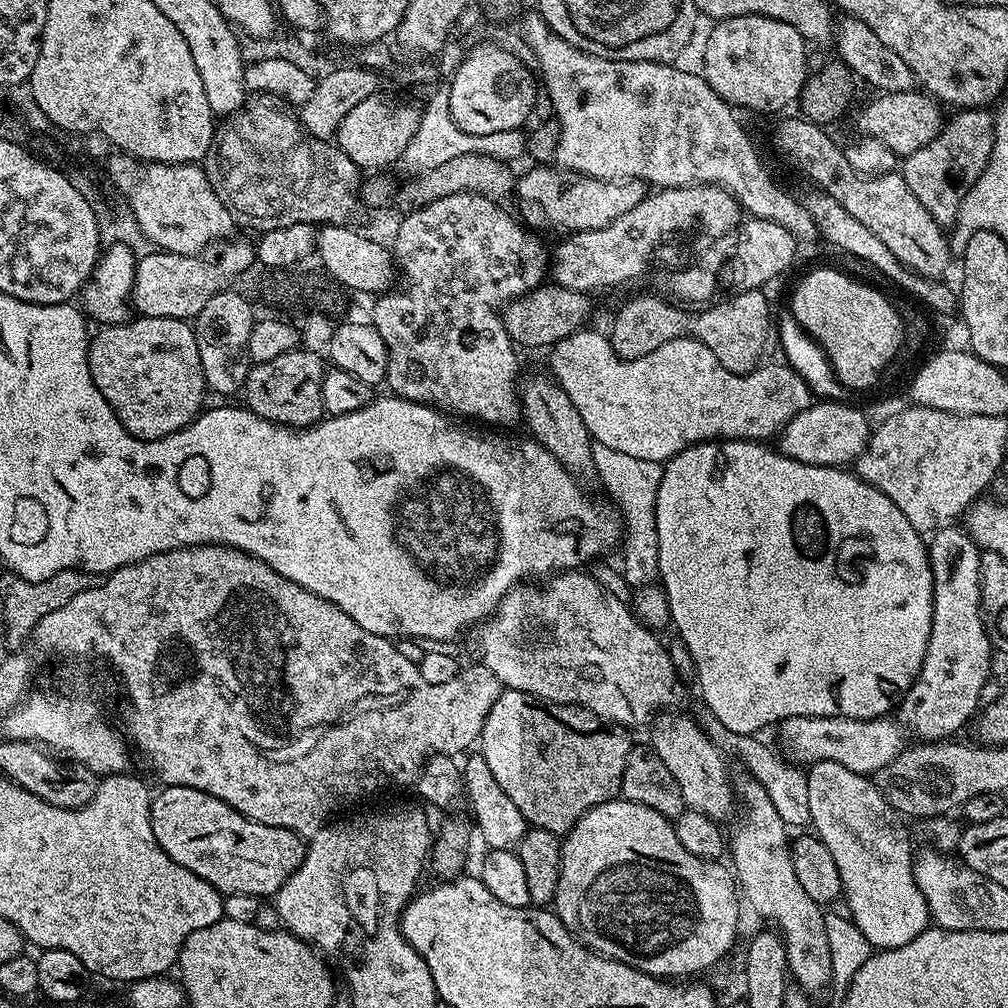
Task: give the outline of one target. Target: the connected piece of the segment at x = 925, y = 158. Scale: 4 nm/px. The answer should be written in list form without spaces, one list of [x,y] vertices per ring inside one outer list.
[[[987,107],[966,108],[957,111],[955,115],[953,120],[951,117],[945,123],[933,140],[926,142],[926,146],[922,146],[922,150],[914,150],[914,154],[905,156],[902,160],[902,164],[904,164],[902,175],[906,186],[910,186],[910,190],[914,190],[914,198],[918,198],[918,202],[922,202],[922,206],[926,206],[926,210],[930,210],[934,222],[938,222],[942,226],[951,226],[956,223],[962,206],[962,198],[970,190],[970,186],[974,186],[974,182],[978,182],[978,178],[982,174],[982,170],[986,170],[986,162],[994,150],[994,116]]]

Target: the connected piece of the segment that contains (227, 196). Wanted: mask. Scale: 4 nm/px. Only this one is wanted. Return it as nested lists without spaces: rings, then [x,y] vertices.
[[[245,106],[239,112],[223,117],[202,167],[214,194],[222,198],[233,221],[239,227],[241,224],[244,228],[253,228],[256,234],[295,224],[348,224],[351,216],[362,208],[362,169],[337,143],[307,135],[299,119],[280,108]]]

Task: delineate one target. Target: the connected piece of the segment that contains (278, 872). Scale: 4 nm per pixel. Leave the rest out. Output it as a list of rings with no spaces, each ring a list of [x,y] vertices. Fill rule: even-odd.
[[[170,784],[159,790],[150,800],[150,819],[158,846],[178,866],[186,866],[225,897],[231,898],[235,892],[240,896],[275,897],[290,874],[302,866],[306,844],[296,832],[248,820],[214,794],[190,786]]]

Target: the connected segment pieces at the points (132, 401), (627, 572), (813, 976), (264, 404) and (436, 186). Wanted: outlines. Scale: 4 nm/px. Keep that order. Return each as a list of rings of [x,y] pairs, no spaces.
[[[137,315],[123,324],[101,327],[99,331],[97,336],[95,333],[88,341],[90,378],[94,378],[94,386],[102,390],[102,398],[110,402],[114,414],[129,434],[140,440],[160,440],[182,430],[200,415],[205,407],[206,385],[202,358],[198,354],[196,329],[189,321]]]
[[[594,442],[592,446],[596,476],[616,502],[620,512],[623,540],[622,576],[631,589],[649,587],[659,577],[658,530],[656,504],[658,486],[661,485],[663,465],[649,459],[630,458],[620,451]]]
[[[744,774],[741,780],[737,779],[734,784],[734,792],[744,803],[744,817],[740,820],[740,825],[736,828],[736,833],[730,836],[730,856],[732,852],[731,871],[738,881],[739,891],[743,899],[761,916],[764,920],[769,920],[771,927],[779,932],[780,939],[784,941],[784,949],[788,955],[788,970],[791,979],[809,994],[817,994],[825,987],[831,985],[832,972],[830,960],[830,943],[826,934],[824,923],[825,909],[802,890],[798,877],[794,875],[794,862],[792,861],[792,849],[790,847],[790,828],[784,824],[782,818],[778,816],[778,811],[774,810],[774,805],[770,802],[770,797],[766,790],[755,780],[752,775]]]
[[[301,346],[270,362],[252,364],[242,389],[243,403],[254,414],[266,418],[272,424],[285,424],[287,428],[310,428],[319,424],[325,415],[322,400],[322,382],[326,371],[326,360],[316,352],[307,352]]]
[[[475,152],[474,154],[458,154],[458,158],[450,158],[450,162],[442,162],[442,166],[434,166],[434,170],[422,172],[411,177],[405,188],[397,191],[394,200],[404,210],[421,208],[430,202],[438,202],[438,198],[446,198],[450,194],[474,192],[497,202],[507,201],[508,195],[514,192],[514,175],[507,163],[498,158],[490,158]]]

